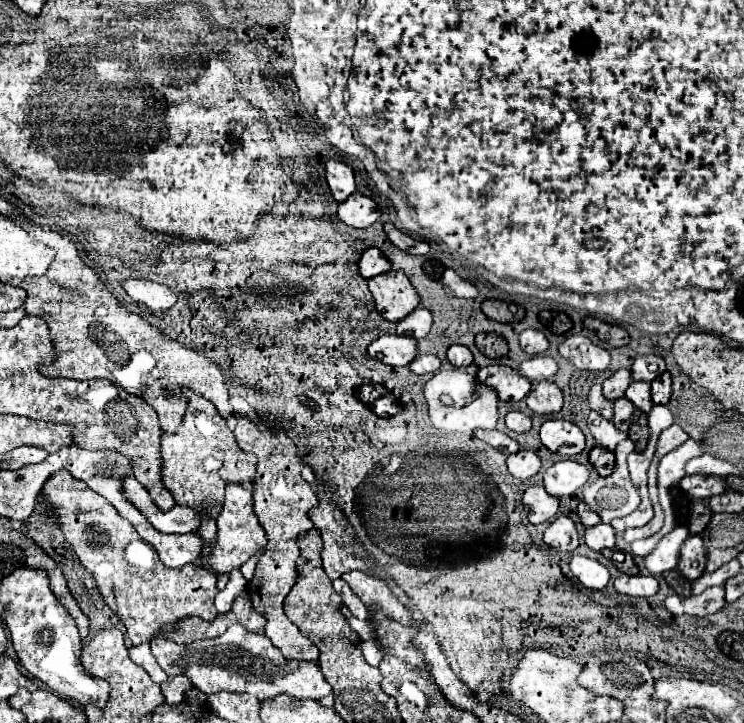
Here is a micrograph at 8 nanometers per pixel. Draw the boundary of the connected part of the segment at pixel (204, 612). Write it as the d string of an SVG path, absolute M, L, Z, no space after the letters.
M54 472L44 482L38 502L52 506L66 542L74 548L82 566L94 576L104 602L124 622L134 646L150 642L164 626L178 622L184 616L200 616L204 620L214 620L218 616L218 610L214 608L214 596L218 594L216 574L194 564L174 570L166 568L154 548L138 536L134 526L120 518L106 498L92 492L70 472Z

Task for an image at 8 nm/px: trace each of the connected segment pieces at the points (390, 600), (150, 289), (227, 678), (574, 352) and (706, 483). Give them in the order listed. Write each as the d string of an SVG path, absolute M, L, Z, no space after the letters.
M358 570L348 572L346 576L342 576L342 580L354 590L356 596L360 596L364 604L378 604L382 610L386 610L390 618L400 620L402 624L408 624L412 620L410 610L392 594L388 584L382 584L382 580L366 576Z
M126 278L120 284L132 300L144 302L150 312L166 312L176 304L176 294L166 284L146 278Z
M232 624L222 636L210 640L196 640L192 644L176 644L172 640L154 638L152 654L156 656L160 668L168 676L186 674L190 676L194 688L206 696L228 690L228 692L248 692L258 700L268 700L278 694L288 694L294 698L312 698L332 694L330 684L322 676L316 664L302 664L298 660L286 660L270 640L260 632L248 632L242 624Z
M574 334L560 344L560 354L568 358L580 370L606 370L610 366L610 354L602 346L596 346L588 336Z
M702 474L684 476L680 484L690 496L696 498L712 498L726 490L726 482L722 476L702 476Z

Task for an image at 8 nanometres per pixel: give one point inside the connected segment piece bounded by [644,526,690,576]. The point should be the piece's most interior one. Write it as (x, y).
(665, 557)

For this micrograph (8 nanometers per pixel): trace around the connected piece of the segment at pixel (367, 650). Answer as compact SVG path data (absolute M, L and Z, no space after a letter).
M366 640L362 644L362 650L364 650L364 658L368 664L374 664L378 666L380 660L382 660L382 650L380 650L380 644L376 640Z

